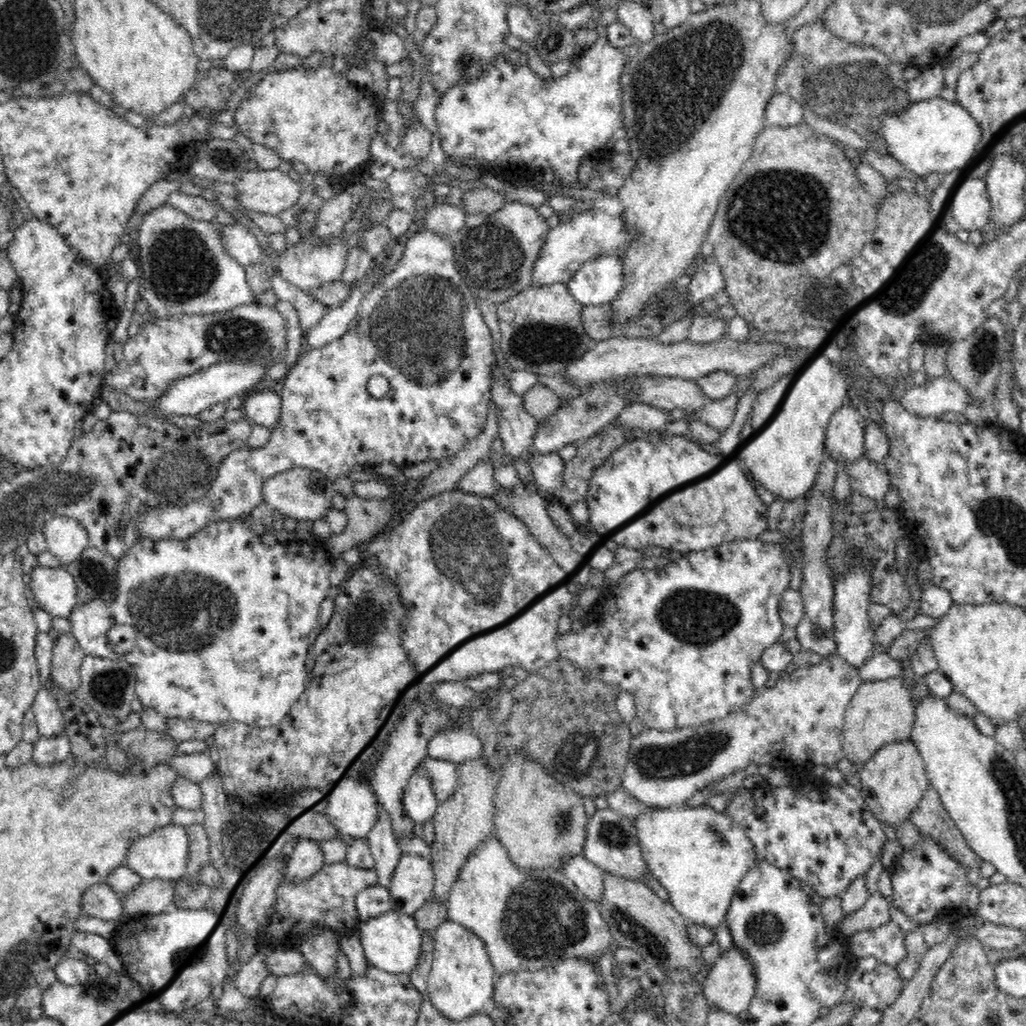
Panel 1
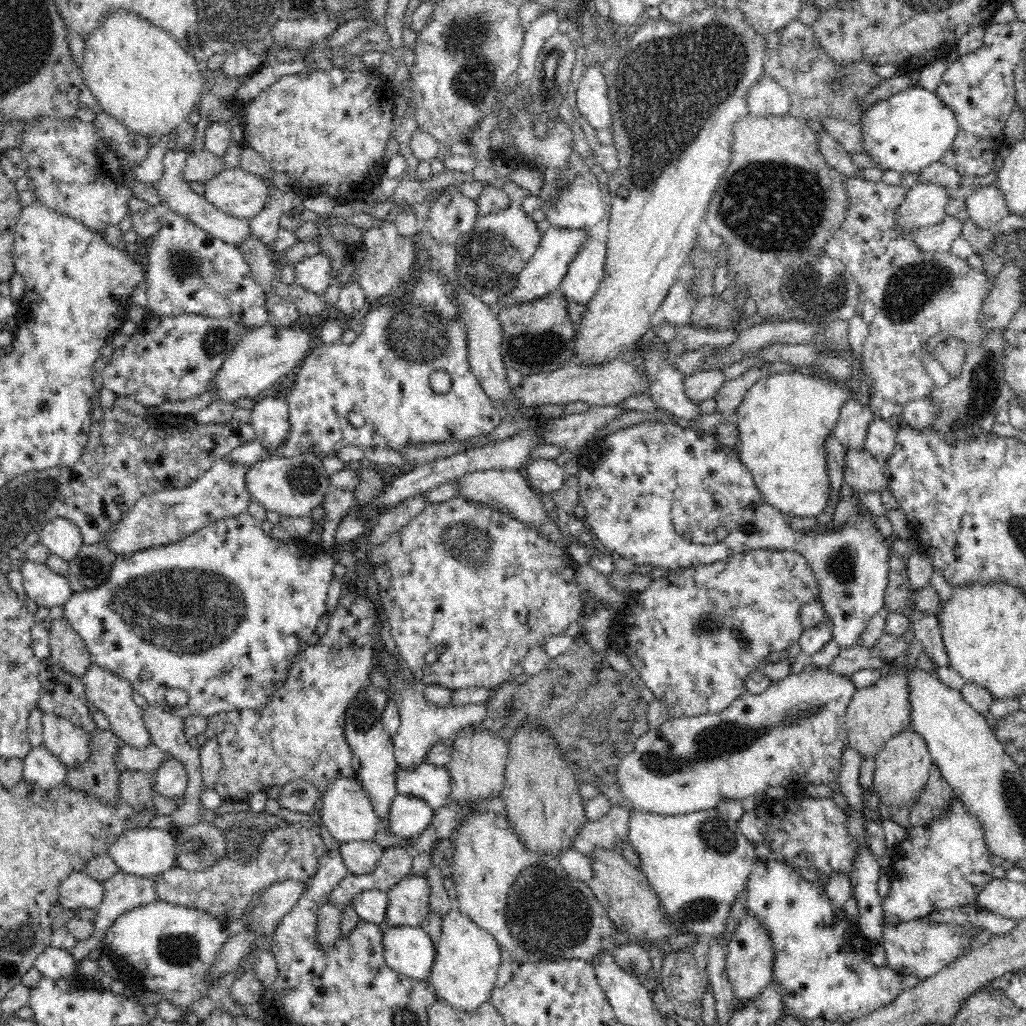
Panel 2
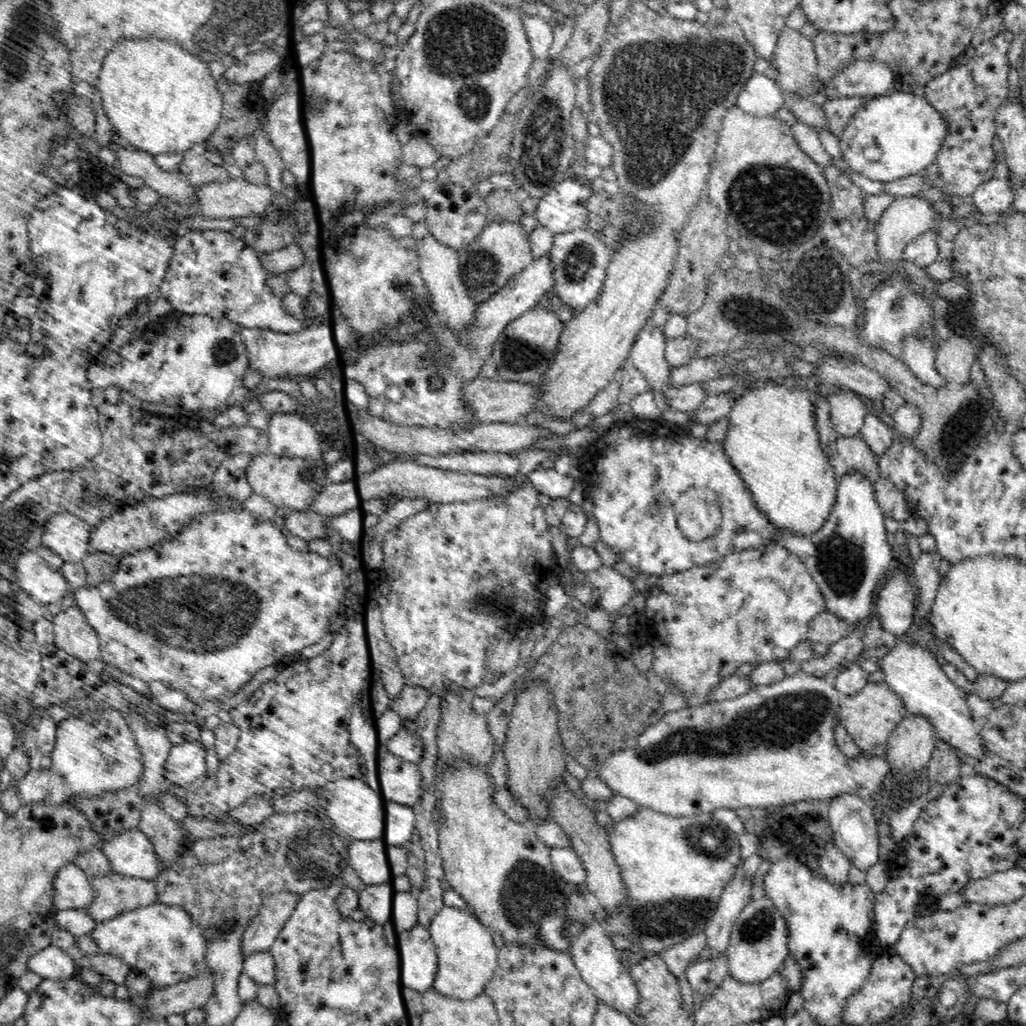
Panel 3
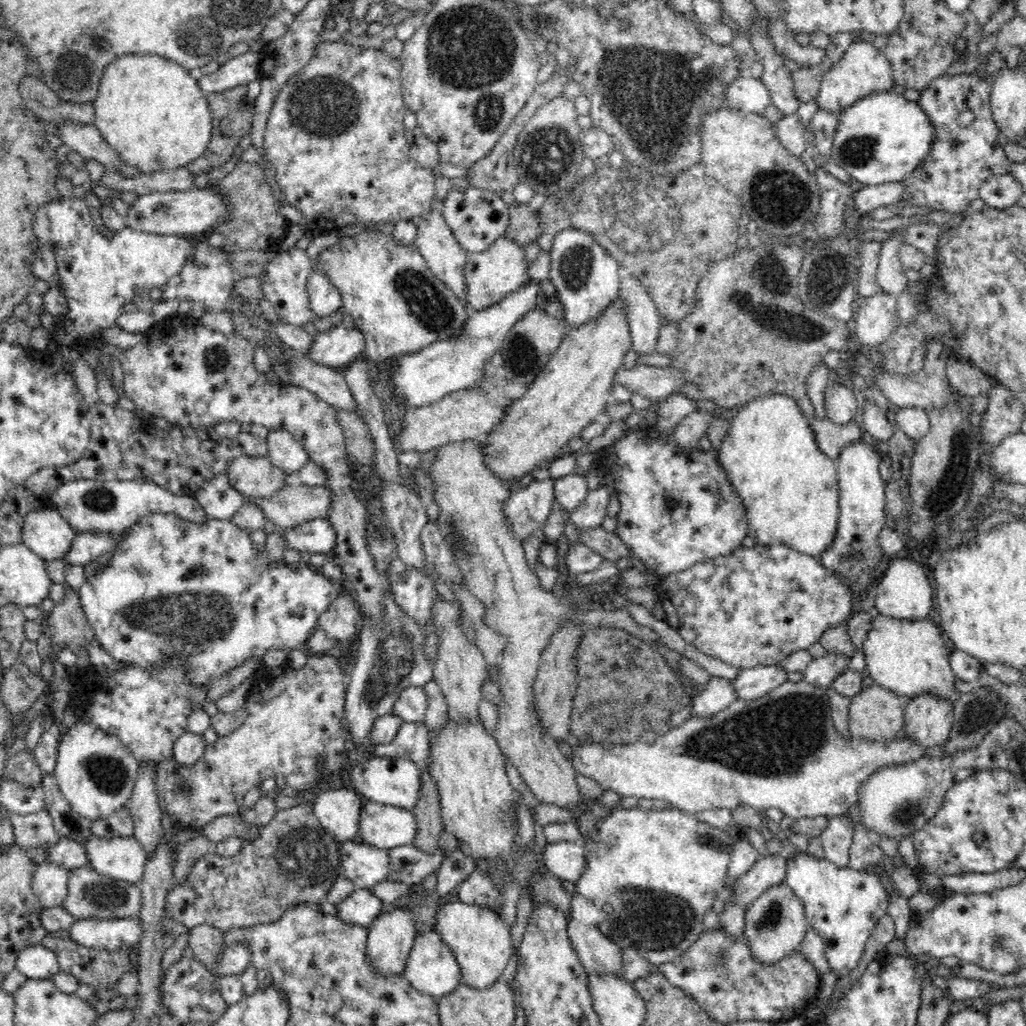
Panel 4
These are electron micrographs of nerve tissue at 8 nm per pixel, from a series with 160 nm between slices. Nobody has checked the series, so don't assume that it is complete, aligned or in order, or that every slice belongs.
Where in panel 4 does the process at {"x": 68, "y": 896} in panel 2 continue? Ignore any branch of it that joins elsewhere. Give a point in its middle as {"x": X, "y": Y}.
{"x": 51, "y": 882}

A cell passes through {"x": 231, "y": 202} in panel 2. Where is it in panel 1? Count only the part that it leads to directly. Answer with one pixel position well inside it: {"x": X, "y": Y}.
{"x": 269, "y": 192}

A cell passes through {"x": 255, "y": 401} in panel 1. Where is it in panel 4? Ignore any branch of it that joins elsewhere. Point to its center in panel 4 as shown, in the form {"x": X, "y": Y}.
{"x": 284, "y": 451}

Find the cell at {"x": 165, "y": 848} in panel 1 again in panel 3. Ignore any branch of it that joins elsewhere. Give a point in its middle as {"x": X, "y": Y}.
{"x": 132, "y": 852}

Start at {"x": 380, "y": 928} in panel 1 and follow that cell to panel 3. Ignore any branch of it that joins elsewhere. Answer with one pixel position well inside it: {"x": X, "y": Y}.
{"x": 412, "y": 959}

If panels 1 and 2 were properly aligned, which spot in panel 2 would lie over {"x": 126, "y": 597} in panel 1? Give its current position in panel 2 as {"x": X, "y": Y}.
{"x": 124, "y": 594}

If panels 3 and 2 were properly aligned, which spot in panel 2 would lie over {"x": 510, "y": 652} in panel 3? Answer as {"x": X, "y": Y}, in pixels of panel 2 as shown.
{"x": 518, "y": 651}

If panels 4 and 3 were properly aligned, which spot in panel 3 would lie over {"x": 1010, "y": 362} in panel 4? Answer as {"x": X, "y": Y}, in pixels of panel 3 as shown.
{"x": 1009, "y": 362}

